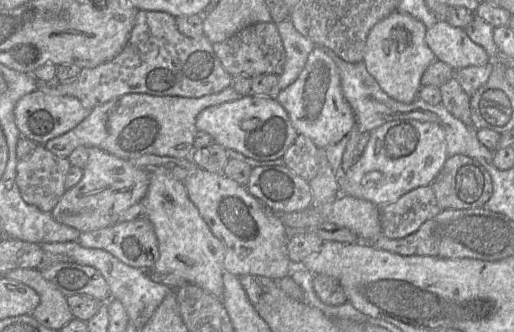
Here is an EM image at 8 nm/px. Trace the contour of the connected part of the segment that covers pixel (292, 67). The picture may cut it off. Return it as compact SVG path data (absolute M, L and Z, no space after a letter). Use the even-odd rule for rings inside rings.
M289 19L277 23L276 26L285 50L284 69L278 76L278 86L283 90L298 78L316 45L298 32Z

